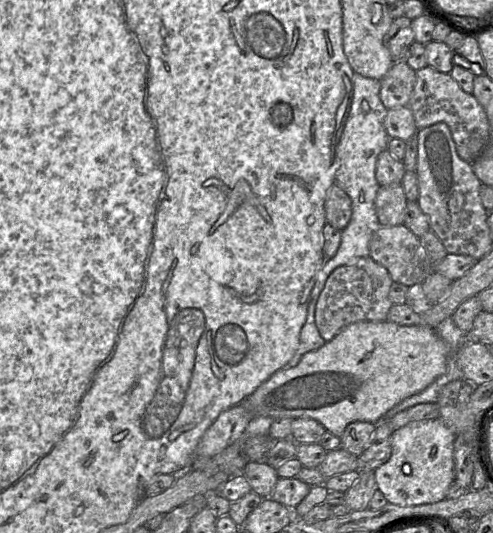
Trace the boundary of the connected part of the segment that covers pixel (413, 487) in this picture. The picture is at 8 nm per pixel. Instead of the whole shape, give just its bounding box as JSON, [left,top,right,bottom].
[374,418,455,507]

